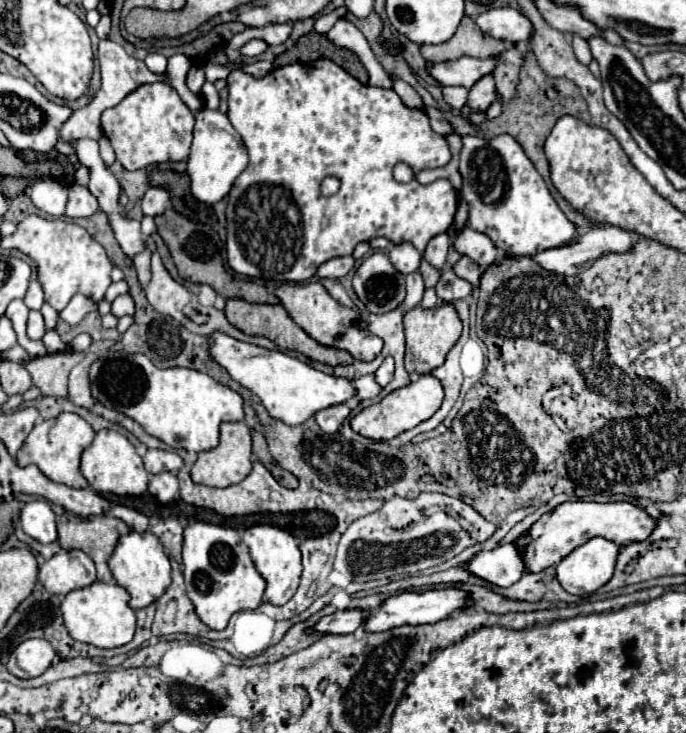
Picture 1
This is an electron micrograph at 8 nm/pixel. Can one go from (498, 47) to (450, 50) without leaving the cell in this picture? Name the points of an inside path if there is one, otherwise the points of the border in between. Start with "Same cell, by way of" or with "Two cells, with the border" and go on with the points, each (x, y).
Same cell, by way of (474, 46)

